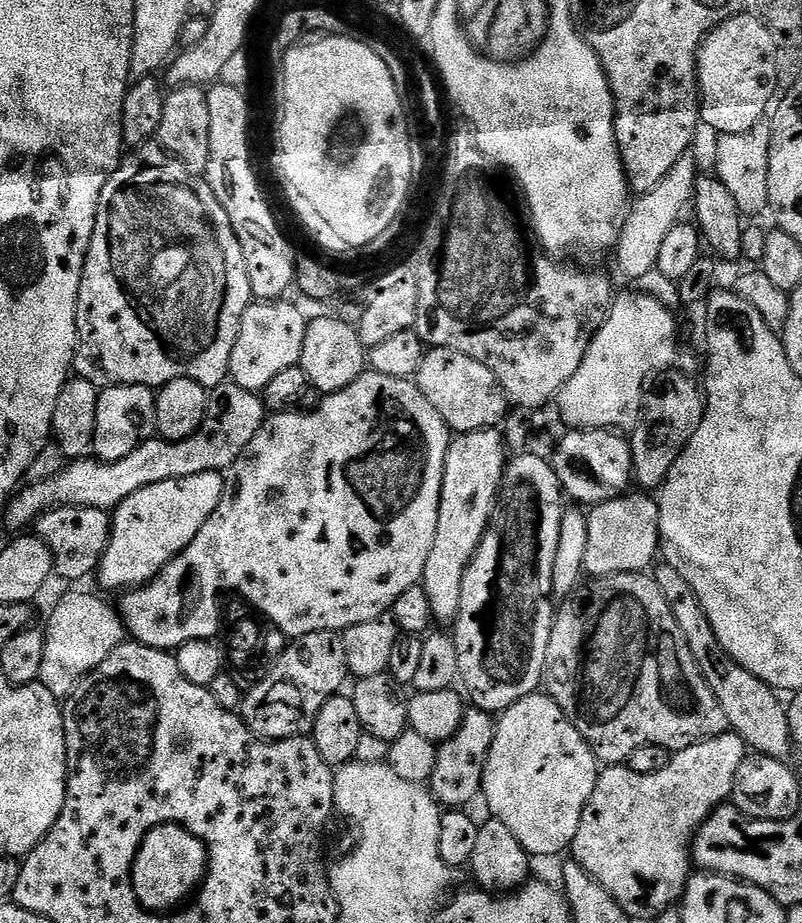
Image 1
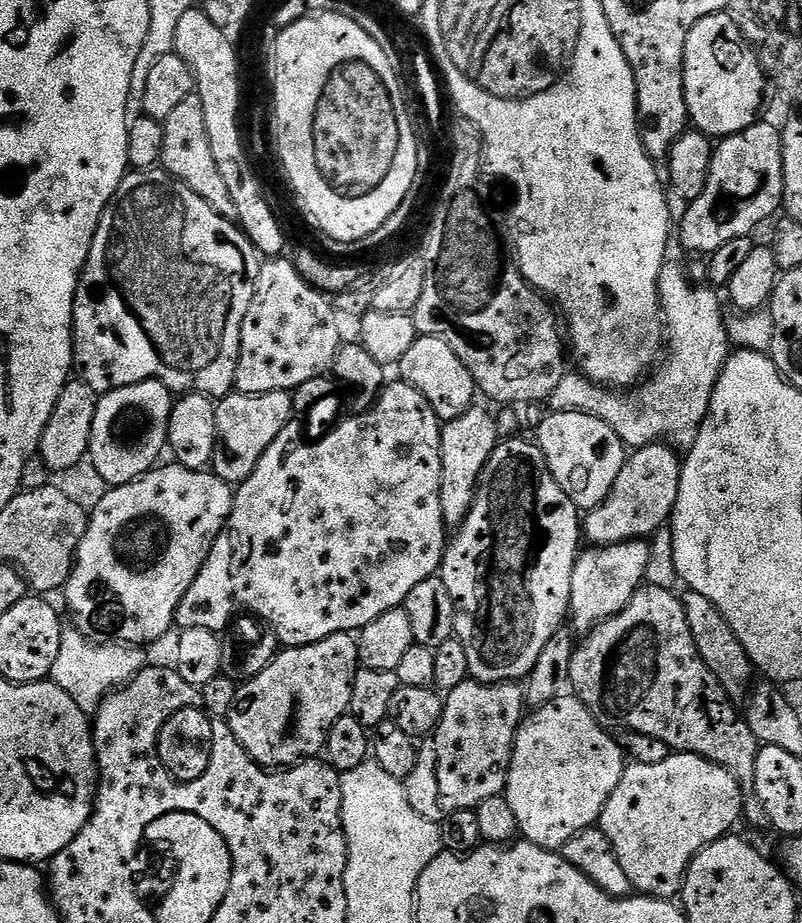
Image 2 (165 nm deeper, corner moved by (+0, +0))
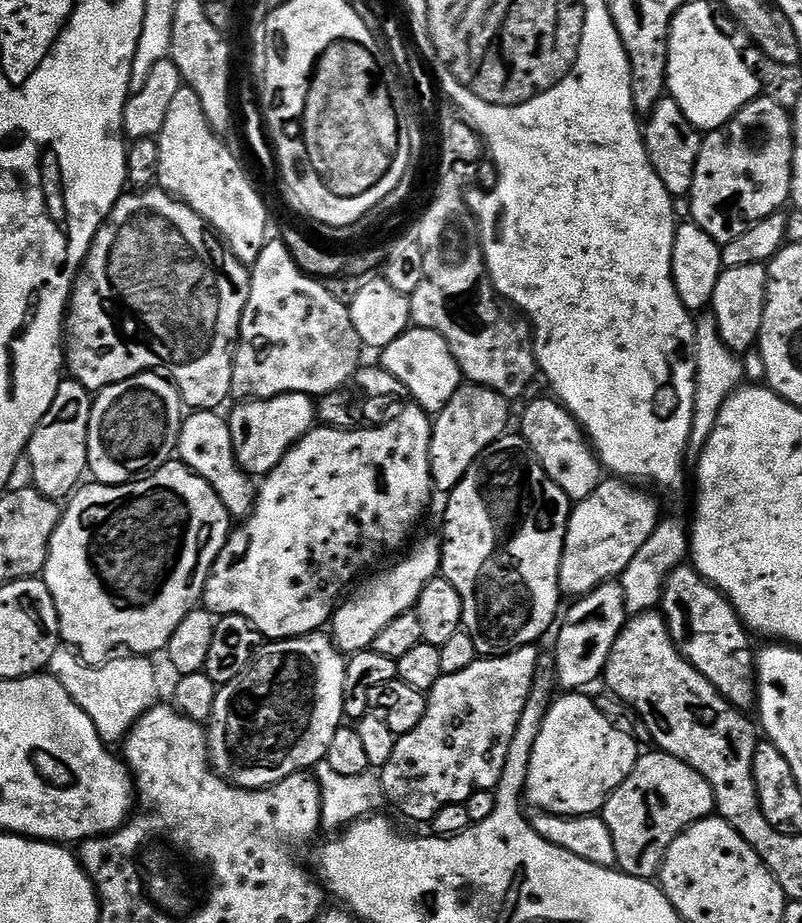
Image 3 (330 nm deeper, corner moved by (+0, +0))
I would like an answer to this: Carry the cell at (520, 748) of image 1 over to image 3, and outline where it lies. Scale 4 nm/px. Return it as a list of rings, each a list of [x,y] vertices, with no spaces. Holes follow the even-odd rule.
[[[580,692],[557,695],[542,722],[542,730],[538,730],[534,754],[530,754],[523,799],[529,800],[533,809],[552,816],[597,815],[612,792],[634,770],[642,755],[636,747],[635,735],[618,730],[598,710],[591,695]]]

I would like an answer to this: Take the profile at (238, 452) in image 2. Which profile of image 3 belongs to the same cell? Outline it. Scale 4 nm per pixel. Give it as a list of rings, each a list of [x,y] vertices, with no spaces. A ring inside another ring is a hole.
[[[282,394],[269,400],[245,400],[226,419],[234,442],[236,464],[253,478],[263,478],[317,423],[316,404],[306,394]]]

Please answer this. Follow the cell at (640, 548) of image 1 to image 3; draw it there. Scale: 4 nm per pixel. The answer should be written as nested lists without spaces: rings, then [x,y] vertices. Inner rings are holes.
[[[616,582],[598,586],[593,592],[587,592],[585,596],[579,597],[573,604],[576,605],[568,613],[563,613],[554,649],[556,682],[565,693],[588,690],[595,680],[597,683],[603,677],[604,667],[610,658],[610,650],[614,650],[618,634],[630,619],[624,595],[619,583]]]

